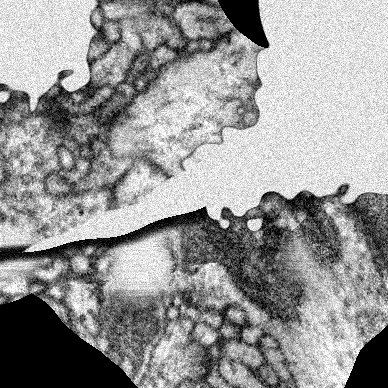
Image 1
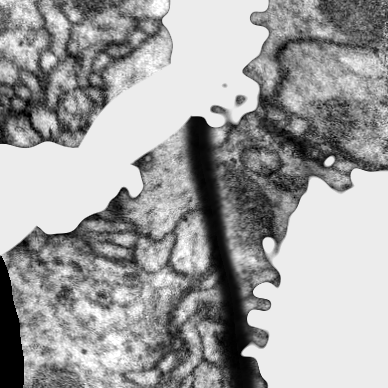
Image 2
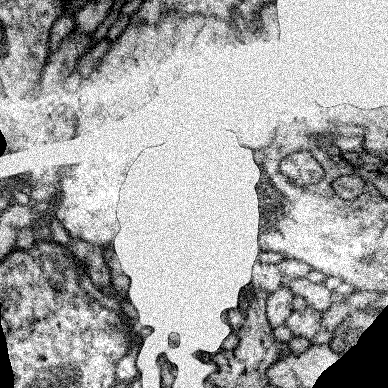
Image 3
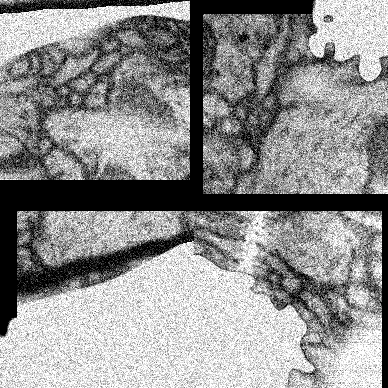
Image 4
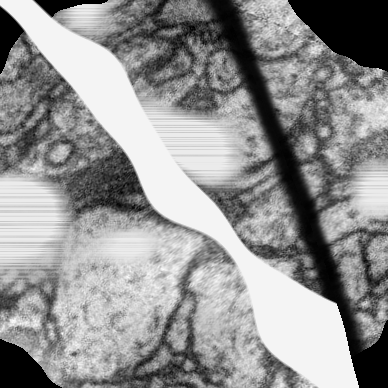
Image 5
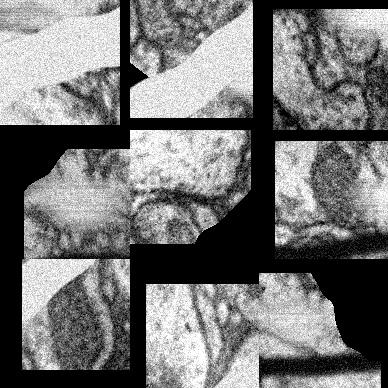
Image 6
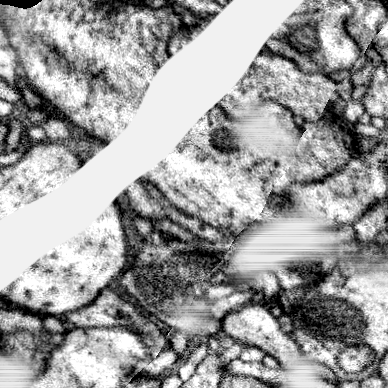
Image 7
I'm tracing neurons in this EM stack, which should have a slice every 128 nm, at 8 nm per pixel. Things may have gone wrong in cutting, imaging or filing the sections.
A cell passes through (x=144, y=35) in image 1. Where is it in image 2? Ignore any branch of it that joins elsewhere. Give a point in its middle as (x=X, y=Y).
(x=109, y=27)

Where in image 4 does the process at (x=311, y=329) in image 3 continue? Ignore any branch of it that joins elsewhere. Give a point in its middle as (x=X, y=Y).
(x=85, y=83)

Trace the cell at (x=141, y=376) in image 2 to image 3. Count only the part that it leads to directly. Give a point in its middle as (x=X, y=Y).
(x=127, y=369)

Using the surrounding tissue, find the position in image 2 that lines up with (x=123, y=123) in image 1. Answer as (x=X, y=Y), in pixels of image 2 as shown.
(x=160, y=191)

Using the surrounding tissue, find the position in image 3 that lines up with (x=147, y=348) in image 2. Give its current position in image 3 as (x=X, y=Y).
(x=120, y=340)

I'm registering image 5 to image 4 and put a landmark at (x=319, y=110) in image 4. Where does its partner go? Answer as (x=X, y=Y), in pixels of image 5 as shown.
(x=71, y=205)

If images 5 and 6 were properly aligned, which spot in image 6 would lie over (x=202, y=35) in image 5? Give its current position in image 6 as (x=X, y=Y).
(x=318, y=64)

